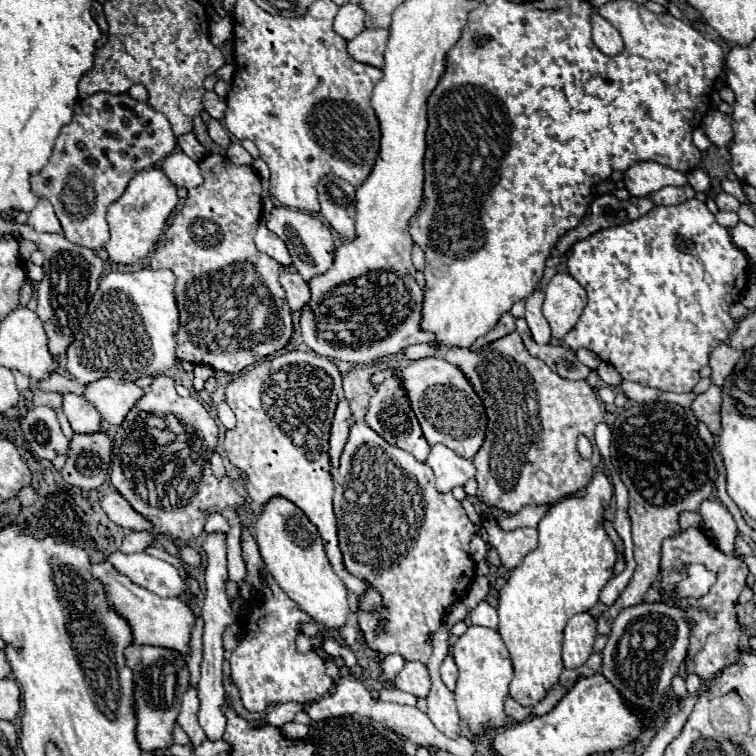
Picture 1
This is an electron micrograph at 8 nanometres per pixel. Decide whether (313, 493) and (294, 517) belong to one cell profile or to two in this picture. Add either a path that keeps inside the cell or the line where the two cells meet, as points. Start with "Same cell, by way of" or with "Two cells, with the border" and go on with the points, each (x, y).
Two cells, with the border (276, 496), (288, 498), (298, 508), (301, 508), (304, 514), (312, 521), (312, 524), (318, 527), (318, 532)

